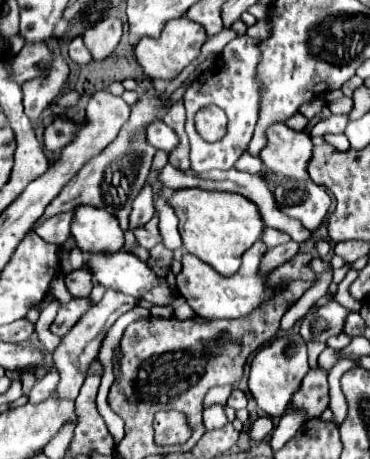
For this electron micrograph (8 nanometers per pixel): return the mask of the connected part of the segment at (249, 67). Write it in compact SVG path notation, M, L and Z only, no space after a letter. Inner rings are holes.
M243 35L233 39L217 57L213 67L201 73L185 91L185 109L187 109L187 123L185 131L191 143L191 169L195 173L211 171L211 169L231 169L235 161L245 153L247 143L251 141L255 123L259 119L259 83L255 81L255 67L259 61L259 47L257 41ZM205 105L217 105L227 113L227 133L221 141L207 143L199 137L195 129L195 113Z

